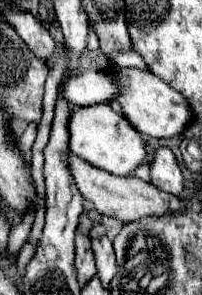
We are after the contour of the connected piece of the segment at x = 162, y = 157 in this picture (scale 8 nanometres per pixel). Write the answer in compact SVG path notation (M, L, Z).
M170 148L156 150L150 164L150 174L152 174L152 184L162 192L176 196L184 192L184 176Z

